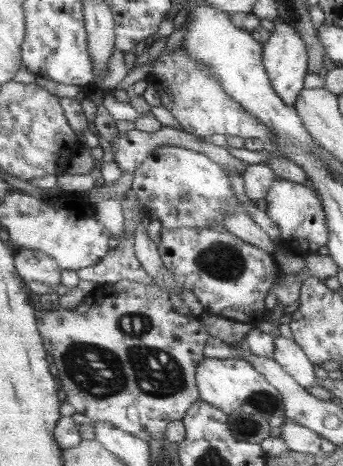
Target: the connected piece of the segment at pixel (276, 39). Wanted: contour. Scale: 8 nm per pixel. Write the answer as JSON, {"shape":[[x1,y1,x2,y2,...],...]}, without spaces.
{"shape":[[278,18,274,23,274,30,265,44,263,60,267,74,271,78,275,91,279,93,279,97,289,107,295,107,295,103,298,102,299,95,304,89,303,79,305,79,307,72,310,72,310,56,306,41,293,25]]}

